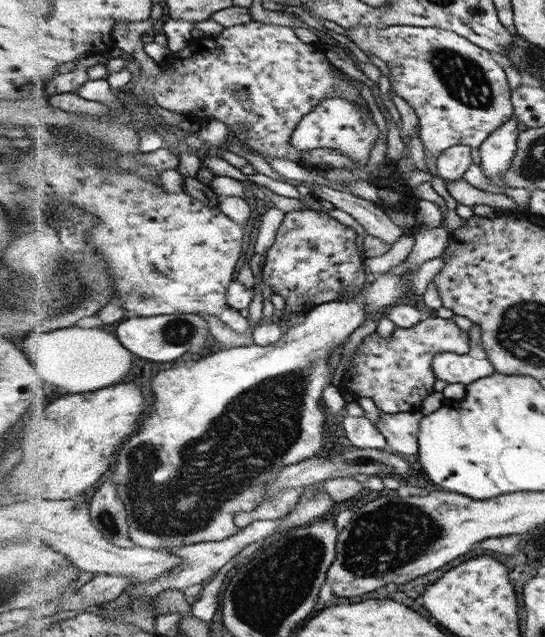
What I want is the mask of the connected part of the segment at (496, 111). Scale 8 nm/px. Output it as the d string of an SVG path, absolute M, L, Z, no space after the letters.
M357 26L346 29L344 35L366 55L373 54L386 62L391 70L391 89L415 109L422 145L434 158L455 145L469 145L471 148L481 146L513 116L515 106L511 106L509 102L509 84L505 78L505 70L491 58L484 47L469 42L455 31L419 26L387 26L383 30Z

